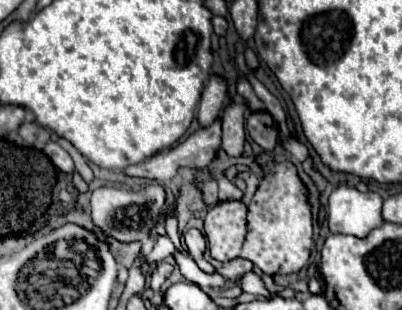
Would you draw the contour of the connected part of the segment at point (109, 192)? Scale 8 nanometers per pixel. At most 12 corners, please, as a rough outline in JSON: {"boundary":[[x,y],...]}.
{"boundary":[[97,188],[93,222],[121,242],[163,220],[165,190]]}

